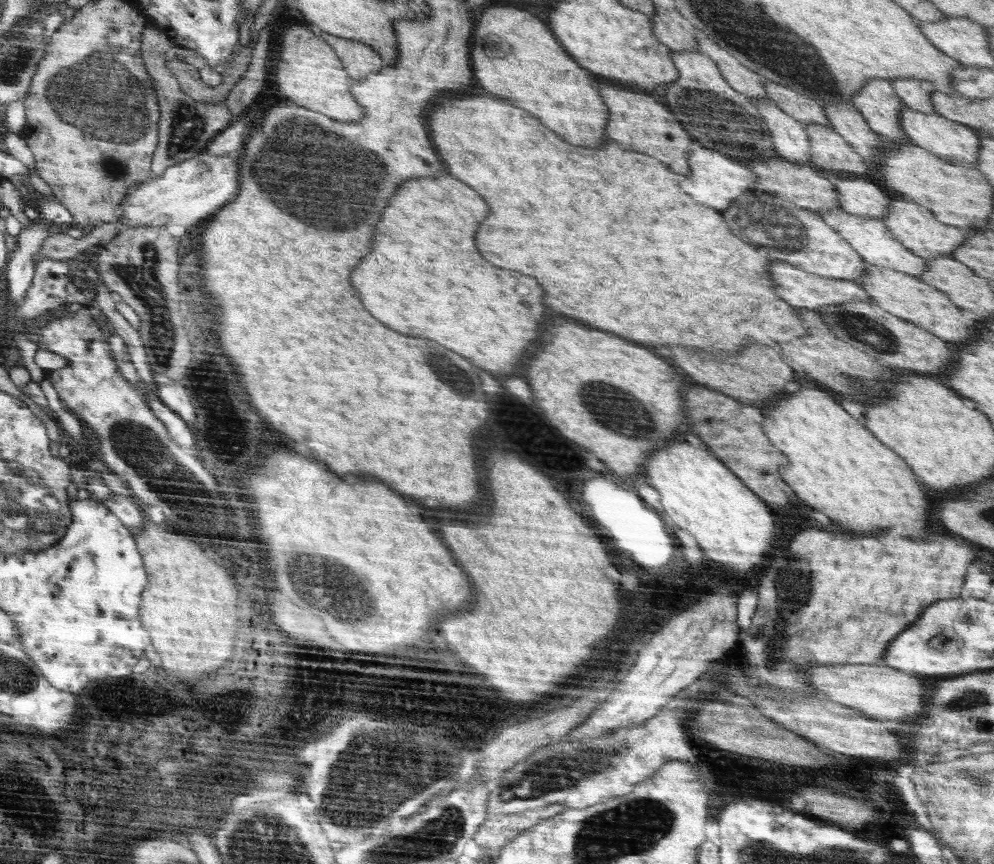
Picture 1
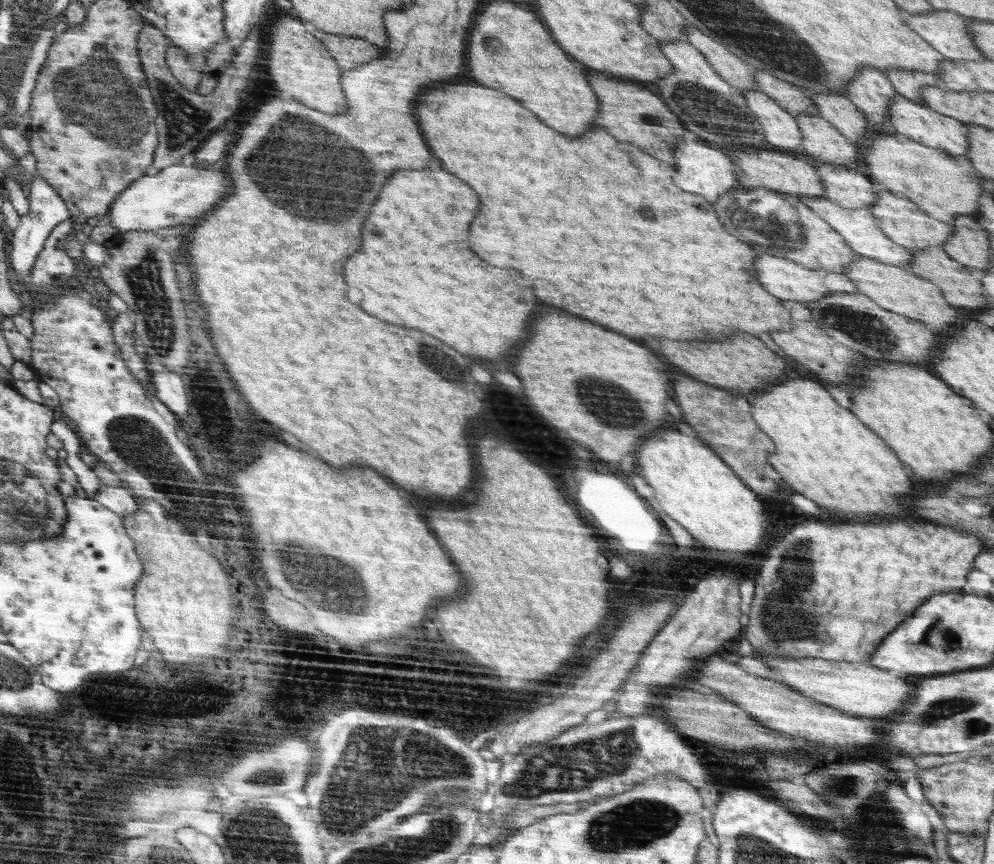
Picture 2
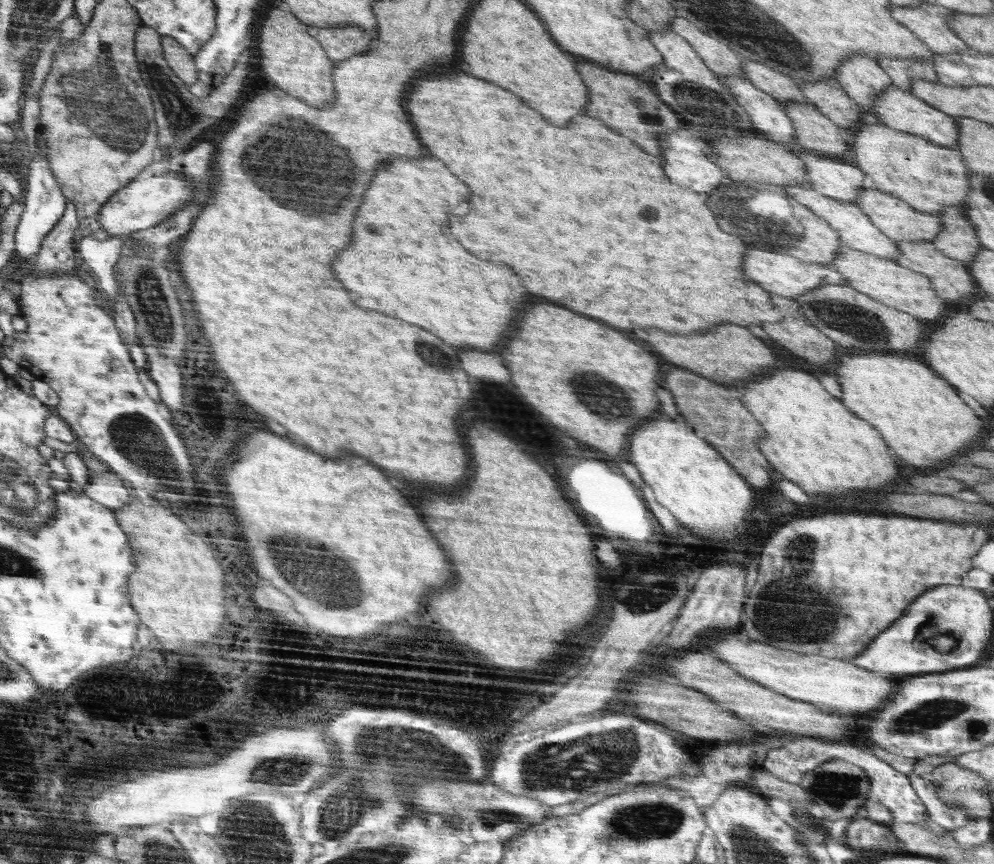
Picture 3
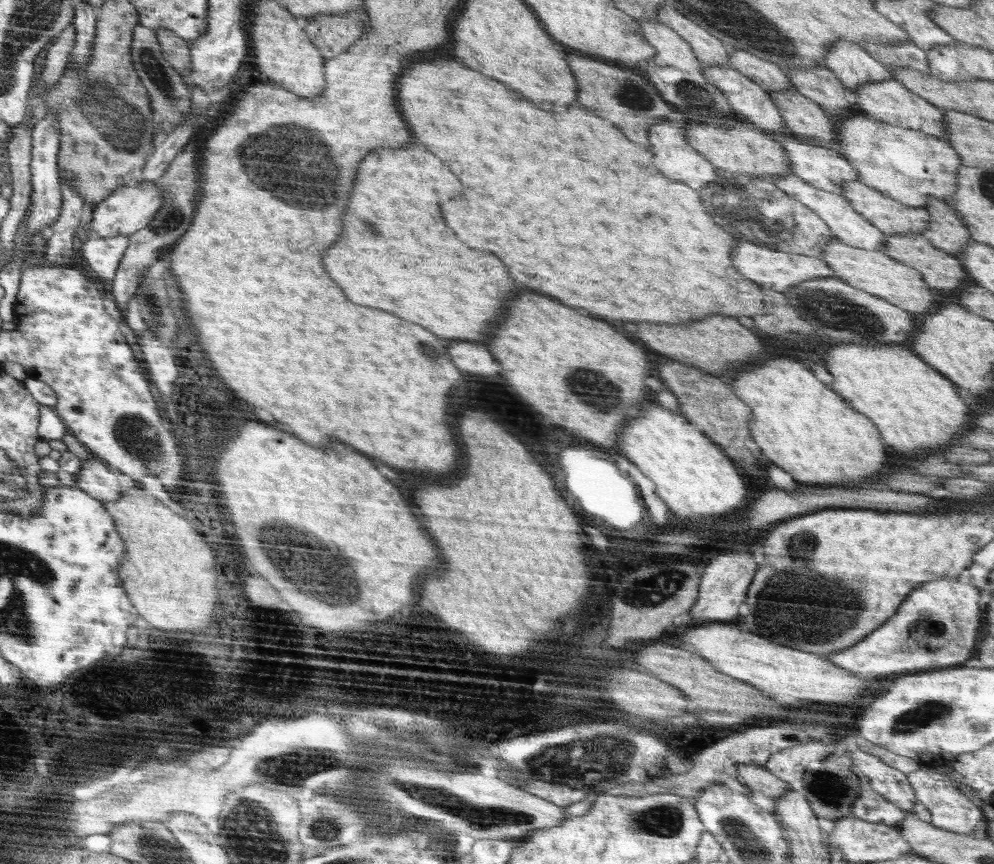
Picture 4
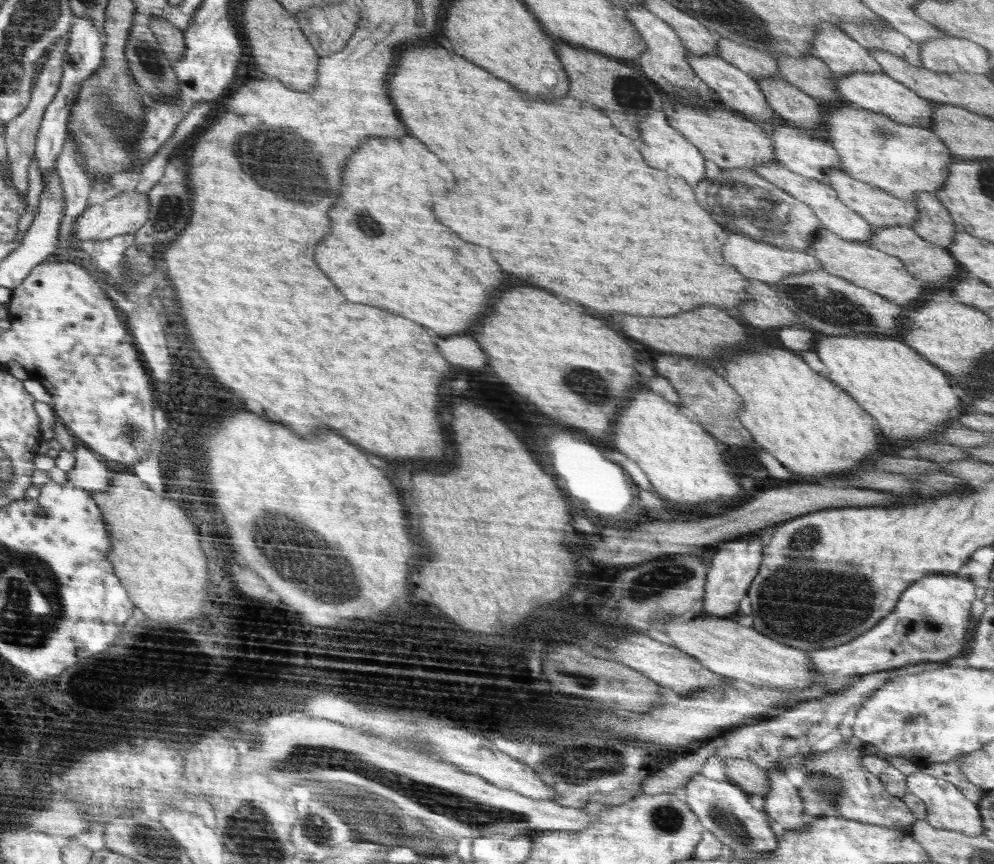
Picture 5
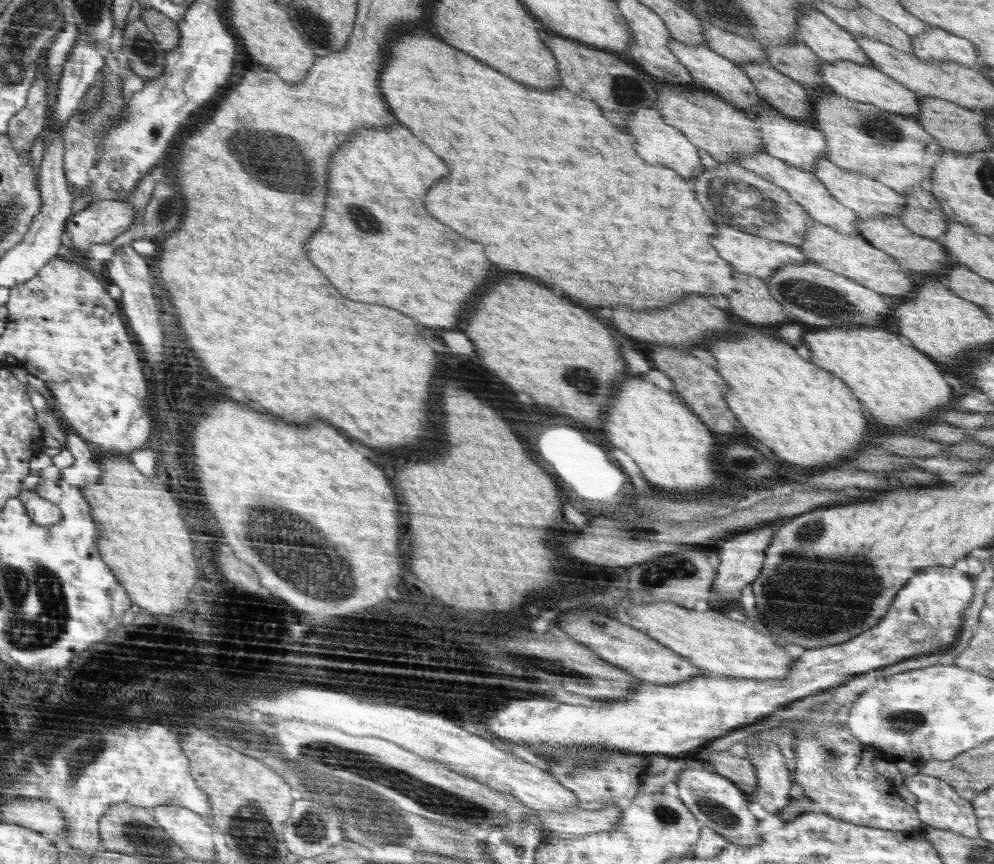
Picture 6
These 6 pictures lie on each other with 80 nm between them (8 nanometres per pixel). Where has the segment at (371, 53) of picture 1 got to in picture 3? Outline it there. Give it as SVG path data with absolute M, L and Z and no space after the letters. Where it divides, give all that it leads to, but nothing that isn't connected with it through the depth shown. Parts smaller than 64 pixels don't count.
M358 25L330 28L308 26L308 31L330 54L329 58L334 58L333 62L342 62L346 58L365 53L374 37L374 34Z

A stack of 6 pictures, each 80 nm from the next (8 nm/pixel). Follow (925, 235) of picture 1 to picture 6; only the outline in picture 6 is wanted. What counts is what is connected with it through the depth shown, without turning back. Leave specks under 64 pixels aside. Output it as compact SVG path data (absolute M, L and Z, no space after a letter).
M818 159L813 167L815 168L813 172L815 177L824 184L824 187L830 191L830 194L838 202L857 212L862 219L867 219L868 217L878 218L884 215L898 218L905 207L905 198L902 194L866 175L847 171L828 159Z

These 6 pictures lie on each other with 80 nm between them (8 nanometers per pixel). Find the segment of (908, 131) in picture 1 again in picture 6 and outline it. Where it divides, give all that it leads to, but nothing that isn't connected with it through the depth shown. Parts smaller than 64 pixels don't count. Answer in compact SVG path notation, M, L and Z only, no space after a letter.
M821 60L819 64L819 75L823 82L827 84L830 91L838 93L840 96L871 104L878 108L883 108L884 110L917 120L915 116L918 114L919 104L917 100L920 96L874 66L869 67L848 61L831 63Z

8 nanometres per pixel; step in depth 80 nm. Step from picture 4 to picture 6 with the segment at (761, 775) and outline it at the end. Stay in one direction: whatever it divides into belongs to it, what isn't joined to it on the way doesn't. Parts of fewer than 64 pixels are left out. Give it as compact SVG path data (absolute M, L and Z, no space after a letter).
M712 751L707 754L706 760L712 762L716 774L731 780L739 790L750 794L757 787L756 771L748 759L728 751Z

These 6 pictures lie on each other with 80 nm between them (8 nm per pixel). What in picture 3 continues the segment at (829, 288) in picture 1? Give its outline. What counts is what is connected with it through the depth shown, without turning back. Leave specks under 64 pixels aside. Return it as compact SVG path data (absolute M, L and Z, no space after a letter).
M748 250L744 254L744 260L742 260L742 270L750 280L758 282L764 290L774 292L774 294L782 294L782 296L790 296L790 298L816 289L818 285L841 285L846 283L843 274L840 274L832 264L821 265L804 262L793 256L764 252L764 250Z

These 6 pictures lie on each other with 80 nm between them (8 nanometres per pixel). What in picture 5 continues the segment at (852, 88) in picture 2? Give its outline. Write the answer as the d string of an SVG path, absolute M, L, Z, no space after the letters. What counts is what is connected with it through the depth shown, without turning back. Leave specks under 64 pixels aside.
M820 23L812 40L811 53L822 59L836 76L848 73L883 73L869 51L830 23Z

